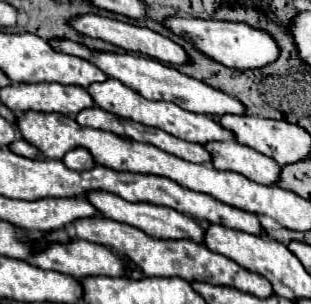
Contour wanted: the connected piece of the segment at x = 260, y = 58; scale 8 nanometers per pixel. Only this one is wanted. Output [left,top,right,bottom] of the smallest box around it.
[165,16,279,70]

